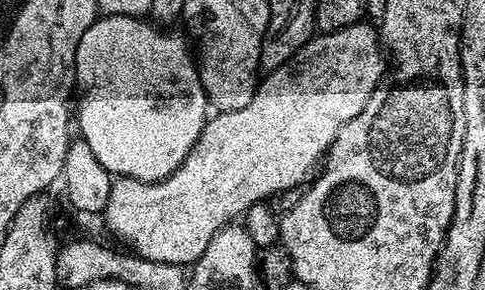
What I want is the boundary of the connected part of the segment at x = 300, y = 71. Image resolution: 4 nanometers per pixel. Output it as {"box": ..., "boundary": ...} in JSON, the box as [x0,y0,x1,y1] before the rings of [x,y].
{"box":[102,20,386,268],"boundary":[[[361,20],[355,22],[353,26],[347,26],[329,34],[323,32],[317,33],[290,61],[282,64],[277,70],[271,71],[265,77],[268,79],[265,82],[263,79],[257,85],[256,91],[254,92],[254,100],[250,100],[250,104],[246,104],[246,108],[238,108],[238,112],[226,112],[225,114],[219,112],[213,113],[209,117],[208,123],[202,128],[202,132],[194,144],[194,148],[190,148],[186,160],[182,160],[180,167],[169,178],[164,178],[161,182],[143,182],[137,178],[116,178],[110,188],[110,198],[106,202],[102,213],[102,219],[108,225],[109,232],[114,237],[121,238],[128,245],[125,247],[130,248],[131,253],[135,254],[138,258],[188,268],[191,267],[193,262],[197,262],[203,256],[206,252],[206,244],[210,244],[210,240],[214,240],[216,233],[222,227],[235,223],[239,219],[236,218],[239,214],[240,217],[247,215],[248,209],[254,204],[271,199],[271,194],[276,194],[279,190],[292,190],[304,177],[307,179],[313,173],[312,165],[316,161],[317,165],[327,155],[329,148],[334,144],[334,136],[338,136],[338,132],[342,132],[344,125],[350,124],[350,120],[354,120],[354,116],[358,116],[358,112],[362,112],[362,108],[366,108],[366,100],[370,100],[374,88],[384,80],[386,73],[386,50],[382,45],[381,39],[378,37],[377,27],[375,25],[367,26],[367,24],[372,25],[367,21]]]}

